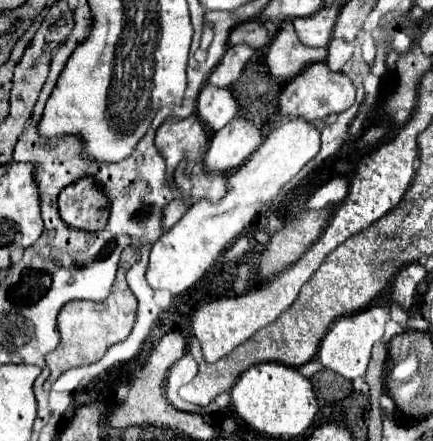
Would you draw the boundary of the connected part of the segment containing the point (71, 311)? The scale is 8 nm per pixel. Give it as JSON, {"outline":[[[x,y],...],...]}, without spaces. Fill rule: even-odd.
{"outline":[[[126,248],[126,252],[122,252],[120,258],[120,268],[112,286],[112,292],[108,296],[108,300],[104,300],[102,304],[90,304],[86,300],[76,300],[66,304],[60,314],[58,314],[58,332],[60,332],[60,344],[54,352],[50,352],[46,356],[46,364],[50,366],[52,374],[44,384],[44,390],[50,390],[50,384],[56,382],[56,378],[60,374],[64,374],[70,368],[76,366],[86,366],[92,364],[96,360],[100,360],[104,356],[104,352],[112,346],[122,342],[136,320],[136,296],[132,294],[132,290],[126,284],[126,272],[132,264],[136,264],[140,260],[140,252],[136,248]]]}

